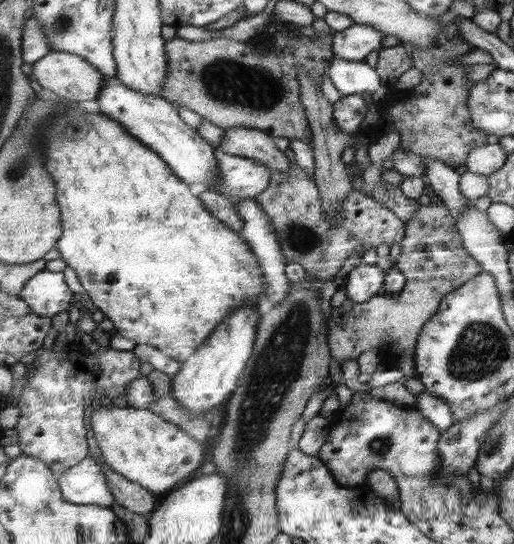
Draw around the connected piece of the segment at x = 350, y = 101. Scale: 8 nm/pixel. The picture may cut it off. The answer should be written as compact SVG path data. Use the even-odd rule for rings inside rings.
M340 95L332 103L332 118L343 133L356 134L367 108L366 101L360 95Z

